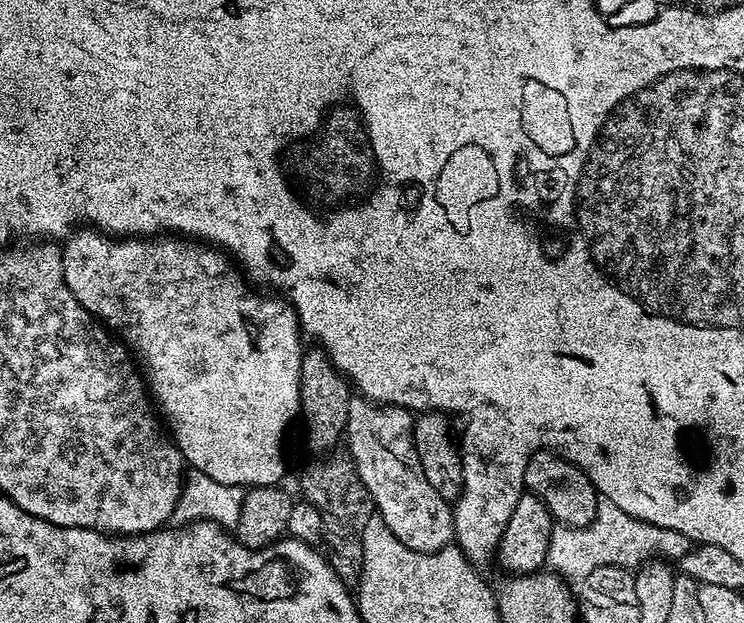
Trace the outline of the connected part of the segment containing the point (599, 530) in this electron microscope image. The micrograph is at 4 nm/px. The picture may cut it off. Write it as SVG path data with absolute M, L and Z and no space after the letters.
M607 502L596 505L596 517L584 529L553 527L548 547L547 567L565 581L587 581L599 568L635 570L651 558L678 562L694 547L694 542L678 530L666 530L648 522L635 520Z

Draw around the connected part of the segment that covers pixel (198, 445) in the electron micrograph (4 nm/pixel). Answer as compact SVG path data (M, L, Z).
M76 230L63 241L64 277L66 286L70 286L70 294L78 298L78 302L91 316L103 322L129 349L134 350L135 359L142 369L146 387L154 401L155 407L162 413L166 421L167 431L185 461L195 471L214 478L214 482L238 484L248 488L261 488L267 484L273 486L281 483L284 476L284 452L280 447L284 444L284 431L297 419L300 410L300 358L302 333L300 319L287 300L276 294L259 296L246 283L241 269L221 249L209 246L204 242L193 242L188 238L177 238L172 234L160 234L155 238L113 238L99 230Z

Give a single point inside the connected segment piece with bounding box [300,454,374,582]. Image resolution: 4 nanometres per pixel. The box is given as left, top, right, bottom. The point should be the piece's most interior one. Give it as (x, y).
(333, 486)

